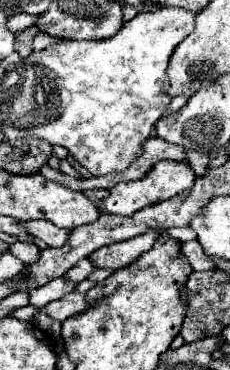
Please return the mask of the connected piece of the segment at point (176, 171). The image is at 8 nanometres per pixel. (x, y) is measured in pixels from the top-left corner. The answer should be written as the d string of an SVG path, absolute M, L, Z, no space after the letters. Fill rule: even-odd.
M160 161L160 163L156 163L156 167L152 167L152 171L148 171L148 175L144 179L126 181L126 183L118 183L116 187L112 187L110 195L106 199L96 201L96 209L100 213L128 217L128 215L132 215L132 213L136 213L148 205L156 205L160 201L172 199L174 195L184 195L184 191L188 191L188 187L192 187L194 179L196 179L196 175L188 163Z

